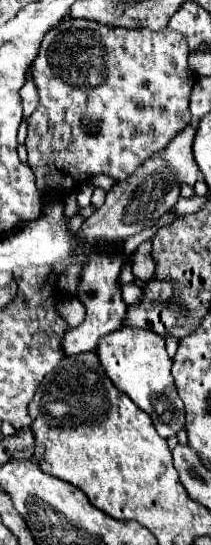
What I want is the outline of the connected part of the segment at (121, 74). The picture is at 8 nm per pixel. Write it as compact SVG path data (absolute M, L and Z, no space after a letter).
M66 17L62 19L54 29L50 29L40 45L40 53L36 57L36 61L30 67L32 71L32 81L38 89L38 97L40 97L40 105L36 109L36 113L32 113L32 117L28 119L28 137L26 137L26 151L28 151L28 165L36 175L36 185L38 191L44 193L48 189L60 189L60 191L70 191L74 183L78 181L86 181L94 175L108 175L116 181L124 181L128 179L148 157L160 153L166 149L166 145L184 129L190 125L190 93L192 93L192 85L194 85L194 75L188 69L188 43L184 41L184 37L172 29L162 29L162 31L154 31L154 29L124 29L124 27L108 27L102 25L98 21L90 21L90 19L74 19L74 17Z

